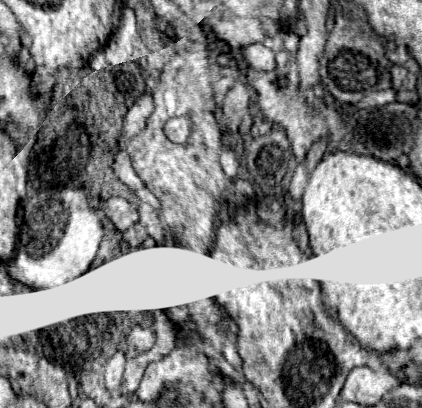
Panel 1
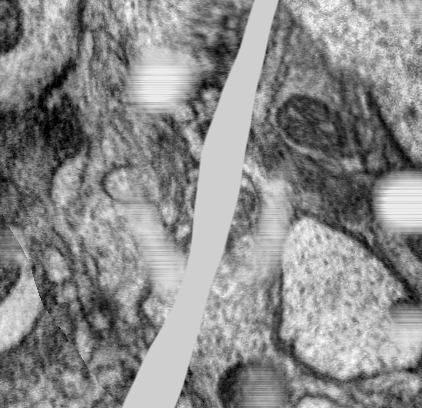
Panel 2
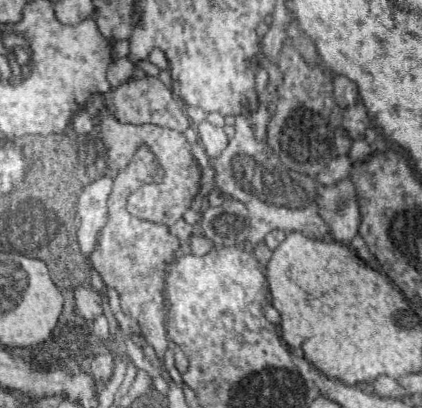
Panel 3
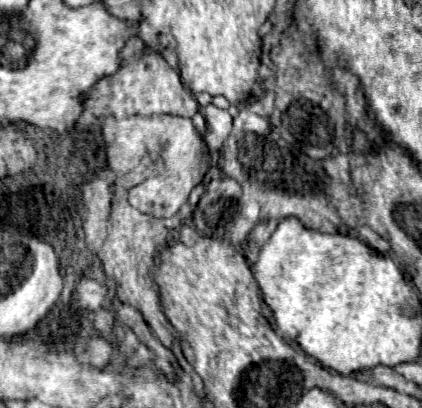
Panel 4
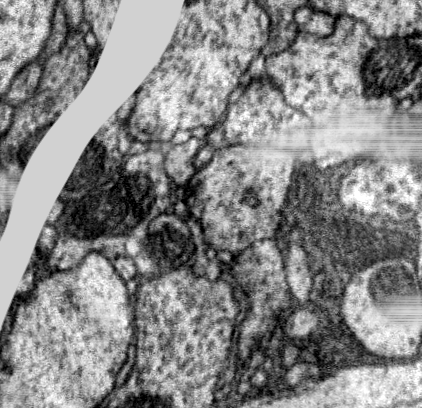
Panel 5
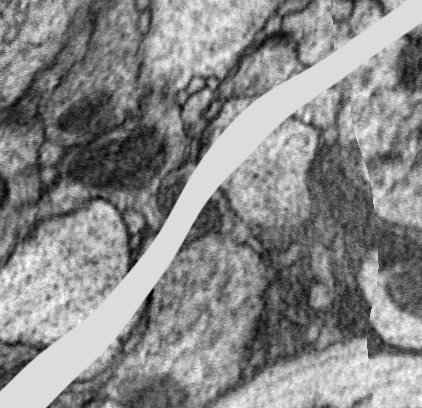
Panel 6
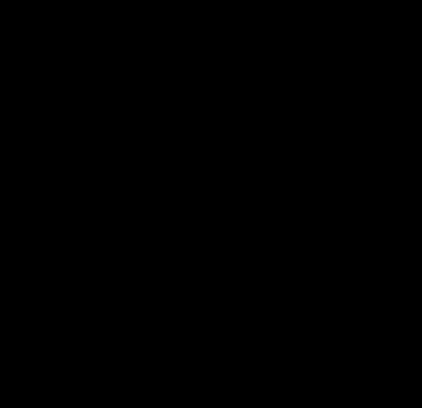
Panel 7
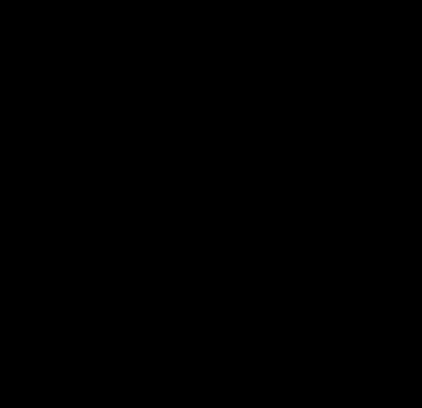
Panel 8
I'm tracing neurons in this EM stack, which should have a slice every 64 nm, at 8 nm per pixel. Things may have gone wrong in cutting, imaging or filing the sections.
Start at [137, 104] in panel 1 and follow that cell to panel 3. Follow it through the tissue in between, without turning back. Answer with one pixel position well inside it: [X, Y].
[93, 203]

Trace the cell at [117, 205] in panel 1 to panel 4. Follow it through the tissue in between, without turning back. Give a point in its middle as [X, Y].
[90, 295]

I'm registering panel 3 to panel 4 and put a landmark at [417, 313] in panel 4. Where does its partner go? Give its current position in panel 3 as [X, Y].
[413, 323]

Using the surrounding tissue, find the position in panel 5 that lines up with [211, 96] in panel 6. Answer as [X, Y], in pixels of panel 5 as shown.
[198, 145]

